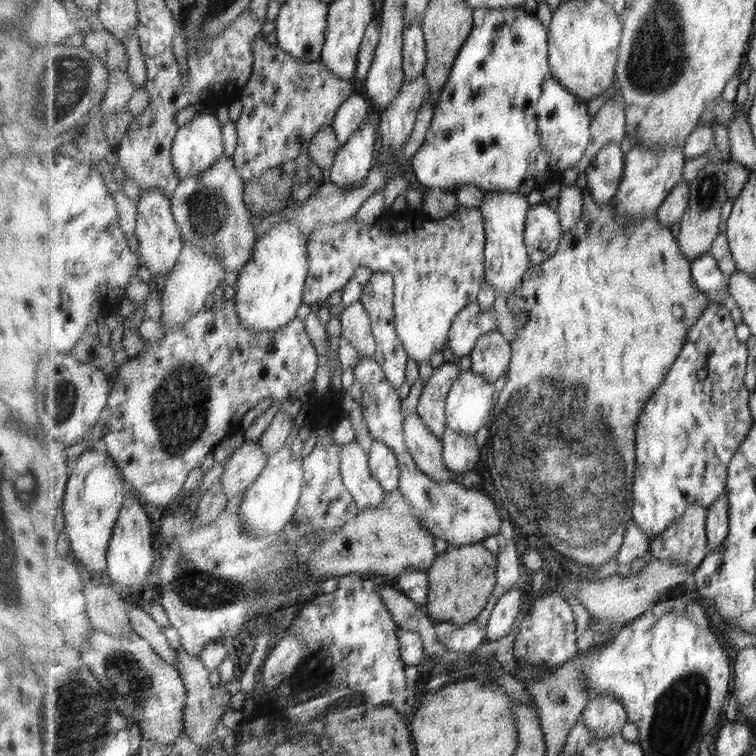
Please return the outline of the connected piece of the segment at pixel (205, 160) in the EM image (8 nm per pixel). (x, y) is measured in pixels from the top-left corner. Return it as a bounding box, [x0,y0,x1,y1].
[172,112,224,178]

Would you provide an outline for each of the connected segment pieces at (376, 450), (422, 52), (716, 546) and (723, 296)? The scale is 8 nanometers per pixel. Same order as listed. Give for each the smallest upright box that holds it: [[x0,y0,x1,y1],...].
[[369,441,400,493],[403,20,428,80],[706,494,730,551],[691,253,731,304]]

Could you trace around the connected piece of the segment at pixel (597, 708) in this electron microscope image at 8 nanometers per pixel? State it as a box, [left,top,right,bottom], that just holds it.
[580,692,629,739]

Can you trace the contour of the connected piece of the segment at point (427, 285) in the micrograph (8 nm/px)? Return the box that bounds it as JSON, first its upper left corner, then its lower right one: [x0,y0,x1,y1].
[304,206,487,364]

